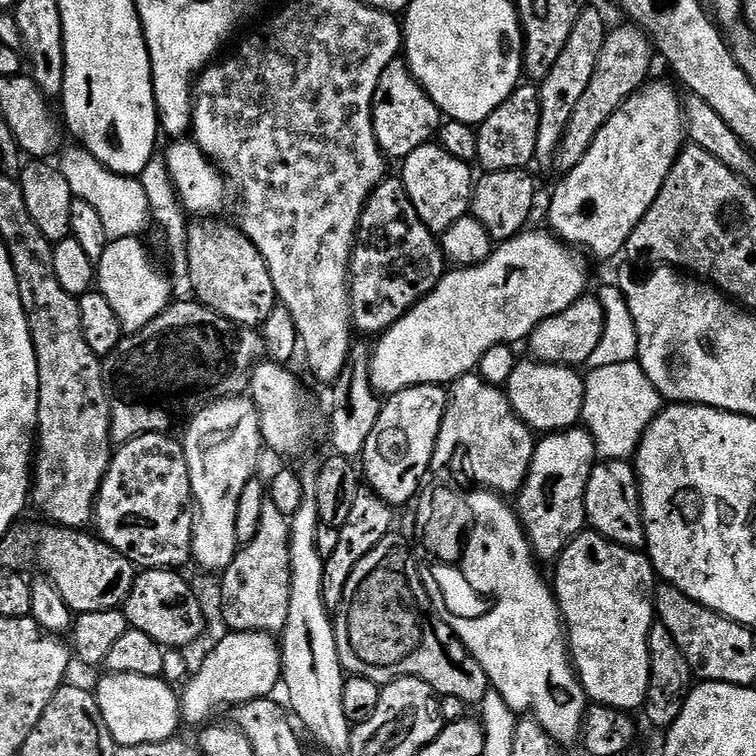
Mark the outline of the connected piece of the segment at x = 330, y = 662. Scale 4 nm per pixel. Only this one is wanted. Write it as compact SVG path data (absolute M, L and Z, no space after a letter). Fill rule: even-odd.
M305 498L300 508L290 517L288 550L290 552L290 604L282 633L282 647L280 650L280 663L282 665L282 688L288 691L287 703L292 703L291 711L296 711L295 719L304 723L304 728L328 752L347 753L352 747L353 725L348 723L346 713L342 710L342 690L346 673L338 658L336 645L336 629L333 617L330 615L329 605L324 602L322 578L324 577L325 557L318 554L318 530L320 529L318 506L316 501Z

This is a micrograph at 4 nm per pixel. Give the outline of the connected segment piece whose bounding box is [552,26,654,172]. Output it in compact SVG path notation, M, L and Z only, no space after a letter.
M635 26L616 28L607 33L604 45L598 54L596 69L591 74L586 91L578 98L578 103L571 111L571 120L564 130L563 138L557 145L552 162L561 170L567 172L582 160L586 150L592 145L598 130L617 112L646 81L648 71L652 68L654 48L641 29Z

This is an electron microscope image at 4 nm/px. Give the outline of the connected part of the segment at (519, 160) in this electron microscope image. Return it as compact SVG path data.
M524 82L510 94L510 98L506 98L506 102L502 102L502 106L498 106L482 121L476 128L476 141L478 142L478 150L476 151L475 163L481 164L484 172L497 172L498 170L510 170L511 168L529 167L528 163L534 160L536 156L536 143L538 142L538 126L540 125L540 90L535 83Z

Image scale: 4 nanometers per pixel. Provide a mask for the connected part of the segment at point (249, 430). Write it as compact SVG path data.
M240 396L217 398L211 404L204 405L195 416L187 421L183 429L182 443L184 446L184 461L188 467L192 499L195 504L194 519L192 521L192 553L191 559L196 560L200 568L208 572L223 573L236 557L238 545L236 543L236 514L238 512L238 498L246 486L257 475L256 463L260 460L260 419L256 414L256 407L251 399Z

